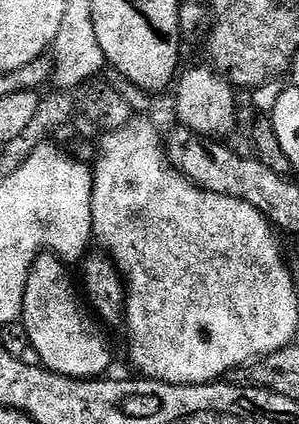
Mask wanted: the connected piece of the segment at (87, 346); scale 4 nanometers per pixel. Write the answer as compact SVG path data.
M42 253L32 265L30 275L26 279L26 295L24 296L24 311L22 314L22 326L28 341L32 344L34 352L40 356L39 364L63 377L69 377L75 381L90 381L100 379L112 365L112 349L104 338L101 322L86 308L82 300L81 290L72 282L68 274L69 266L61 261L55 253Z

